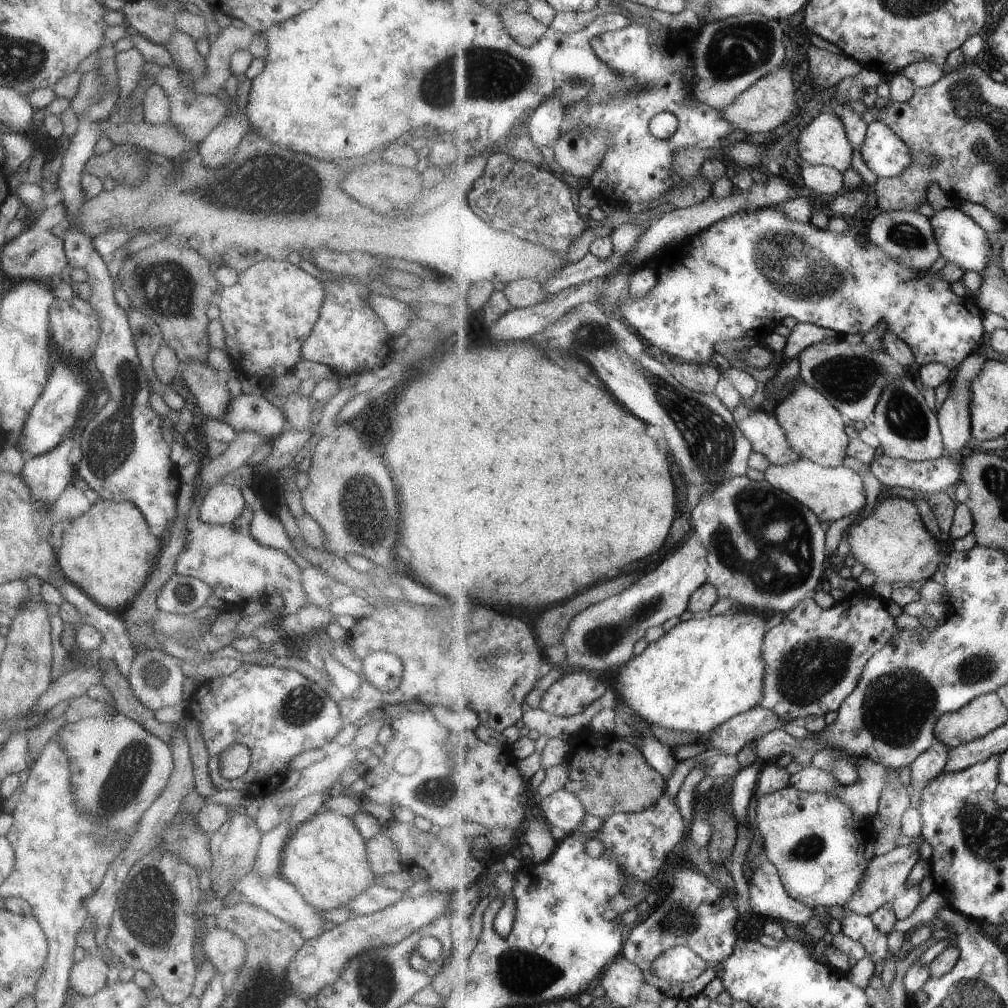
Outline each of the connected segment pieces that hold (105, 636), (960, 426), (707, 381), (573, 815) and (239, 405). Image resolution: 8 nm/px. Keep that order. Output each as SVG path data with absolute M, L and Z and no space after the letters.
M65 578L55 579L54 582L63 602L71 603L84 618L84 624L95 627L101 633L102 641L97 649L99 655L103 659L111 659L117 670L126 678L134 650L125 632L124 622L116 612L100 607Z
M974 350L958 366L950 393L938 410L938 419L944 436L944 443L950 455L957 454L967 446L972 436L972 380L991 360Z
M663 358L668 369L687 387L694 391L713 391L720 379L720 372L705 363L685 362L681 359Z
M566 789L558 790L540 800L540 808L545 818L553 827L562 829L562 833L572 834L578 826L584 823L589 815L584 804L576 794Z
M239 393L237 396L228 400L226 409L219 416L218 420L225 422L231 426L234 431L247 431L257 433L267 441L278 435L285 428L284 417L281 409L268 404L264 396L255 396Z

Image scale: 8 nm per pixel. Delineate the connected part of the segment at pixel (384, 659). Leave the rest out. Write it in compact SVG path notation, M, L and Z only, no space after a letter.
M377 651L360 660L360 675L377 690L392 691L400 680L402 664L399 657Z

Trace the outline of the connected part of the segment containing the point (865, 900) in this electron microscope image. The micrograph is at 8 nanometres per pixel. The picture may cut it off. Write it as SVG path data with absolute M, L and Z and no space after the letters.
M922 834L913 838L912 843L906 846L897 847L891 852L873 857L869 861L868 869L865 871L863 880L857 889L857 892L847 901L845 908L856 912L859 916L870 917L879 907L884 904L893 903L903 889L903 884L907 882L911 870L915 868L919 860L919 846L926 840Z

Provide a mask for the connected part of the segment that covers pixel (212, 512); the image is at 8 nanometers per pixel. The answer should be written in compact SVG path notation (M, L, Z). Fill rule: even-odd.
M217 483L201 499L197 510L198 519L201 523L222 525L237 518L245 504L238 488Z

